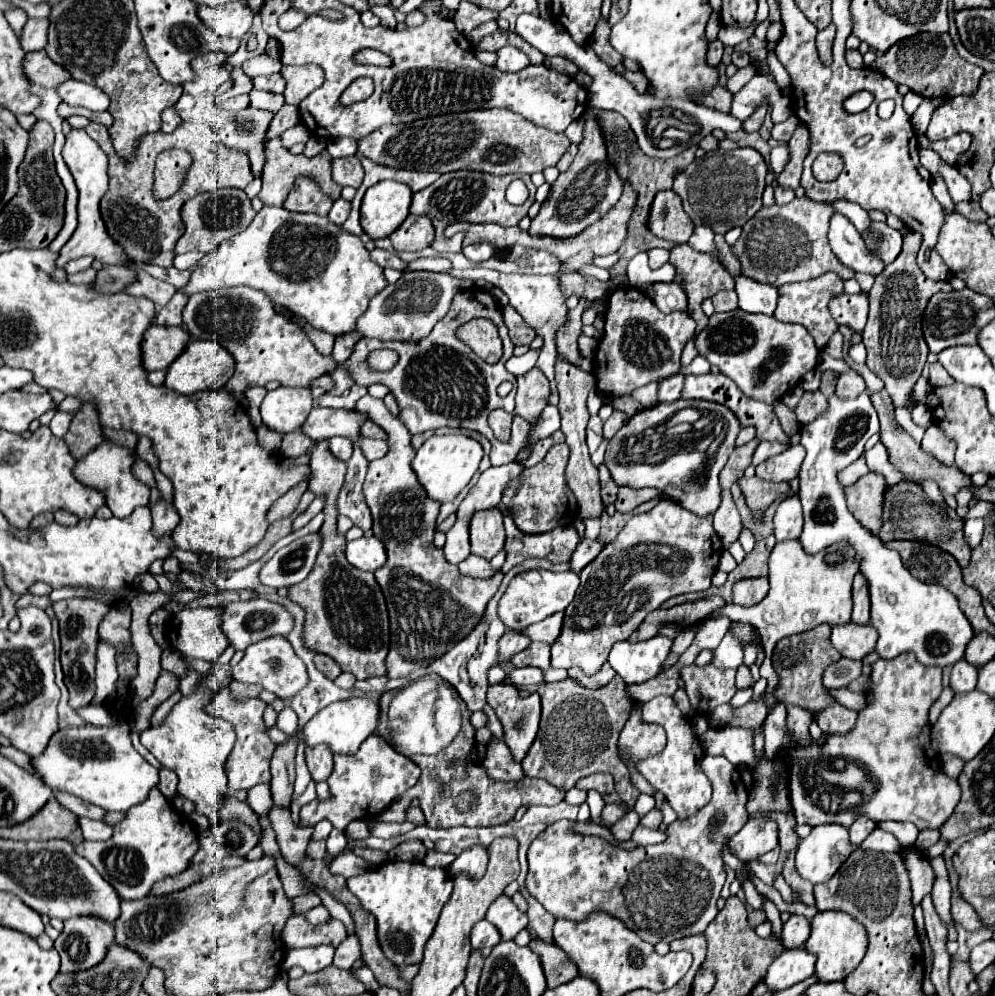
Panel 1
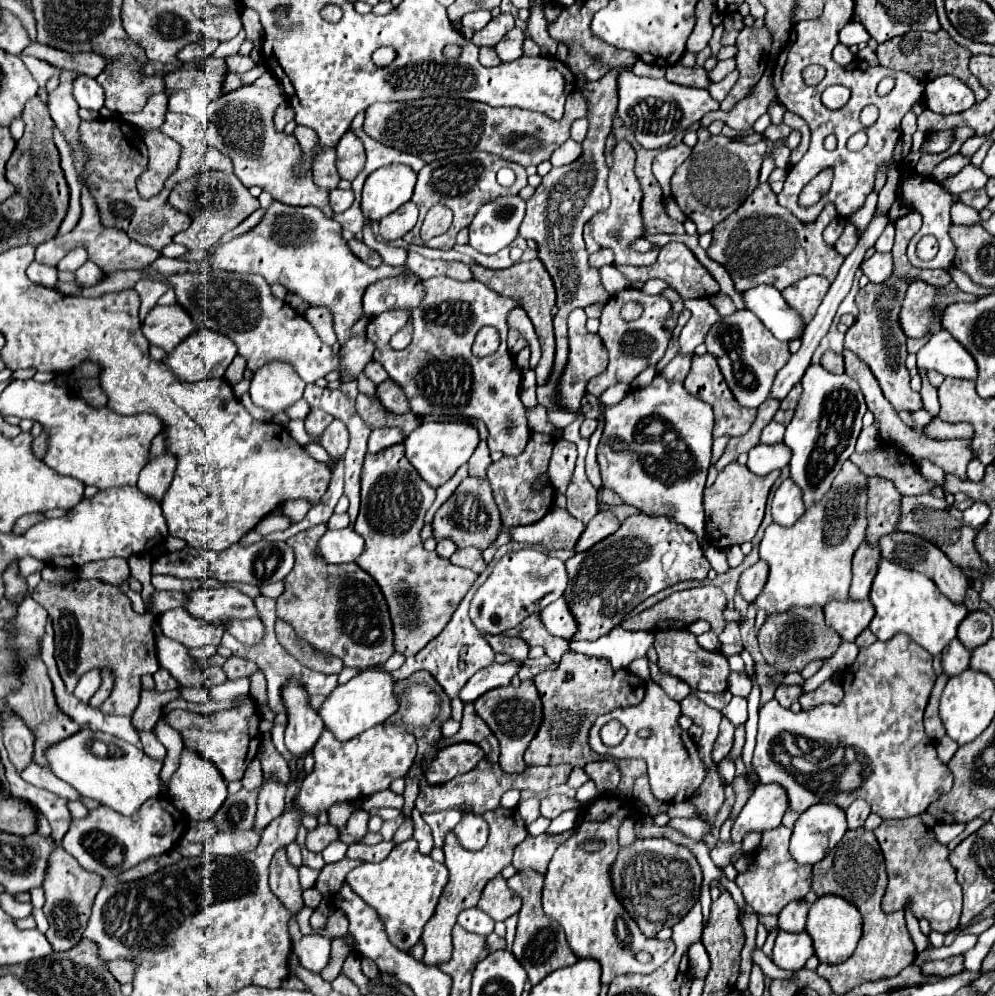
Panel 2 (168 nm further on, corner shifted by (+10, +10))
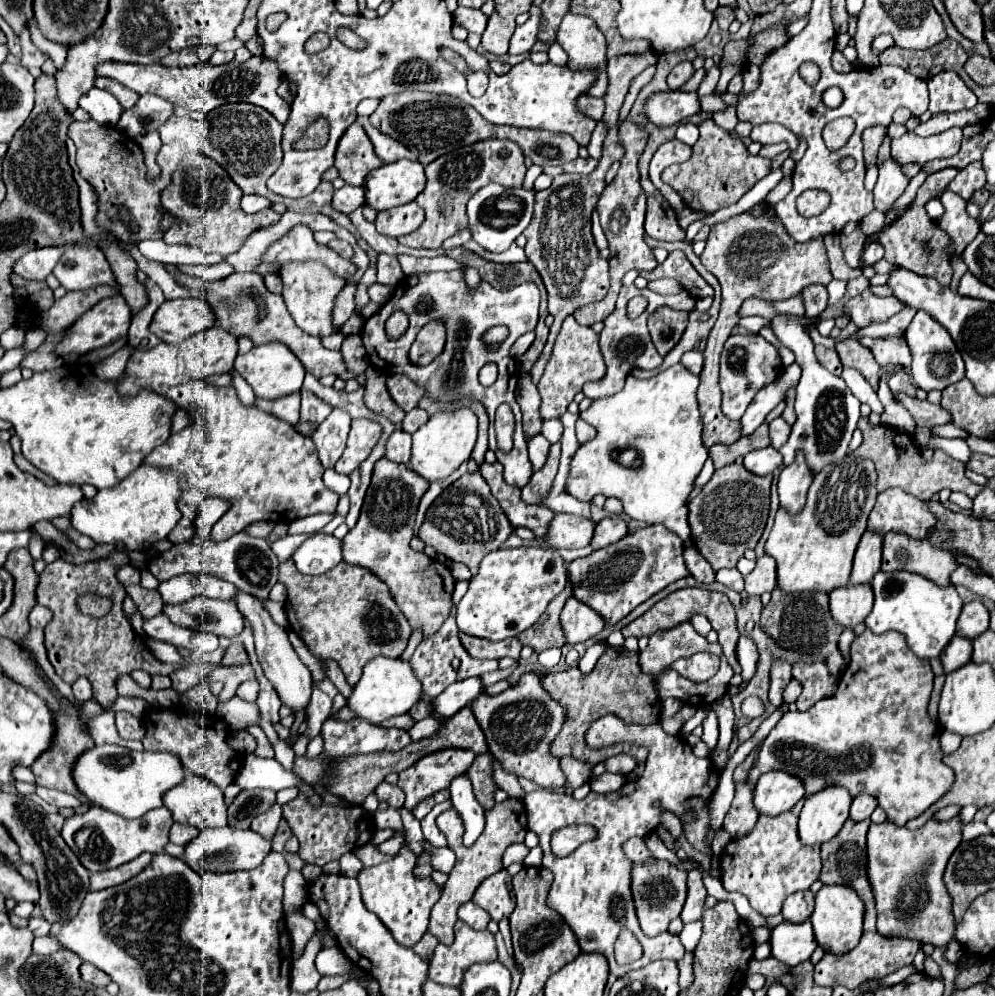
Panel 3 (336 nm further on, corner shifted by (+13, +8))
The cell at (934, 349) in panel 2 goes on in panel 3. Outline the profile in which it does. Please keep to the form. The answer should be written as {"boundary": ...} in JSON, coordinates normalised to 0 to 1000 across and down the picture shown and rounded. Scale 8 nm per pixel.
{"boundary":[[[924,311],[920,315],[920,319],[916,321],[914,329],[910,331],[912,337],[912,345],[918,353],[918,367],[916,367],[916,380],[918,386],[928,390],[928,392],[948,392],[950,388],[966,382],[970,378],[970,367],[968,367],[968,359],[960,347],[960,343],[956,341],[954,333],[940,323],[934,315],[930,315],[928,311]]]}

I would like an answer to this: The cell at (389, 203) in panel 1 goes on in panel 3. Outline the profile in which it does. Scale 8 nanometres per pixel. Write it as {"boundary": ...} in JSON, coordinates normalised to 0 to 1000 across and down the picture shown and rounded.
{"boundary":[[[399,161],[385,165],[367,179],[367,205],[377,213],[415,203],[427,189],[425,165]]]}

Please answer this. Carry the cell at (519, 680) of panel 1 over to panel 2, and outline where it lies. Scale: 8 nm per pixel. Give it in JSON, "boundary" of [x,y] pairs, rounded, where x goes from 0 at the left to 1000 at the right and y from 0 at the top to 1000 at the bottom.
{"boundary":[[[521,665],[492,667],[490,671],[482,671],[482,675],[478,675],[478,679],[474,679],[474,683],[470,683],[470,687],[466,687],[466,691],[462,693],[462,703],[476,705],[494,691],[511,689],[515,679],[521,677],[521,673],[523,673]]]}

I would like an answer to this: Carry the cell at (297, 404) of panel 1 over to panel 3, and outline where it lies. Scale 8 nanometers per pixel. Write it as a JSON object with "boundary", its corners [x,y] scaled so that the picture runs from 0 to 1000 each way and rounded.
{"boundary":[[[266,345],[266,347],[252,349],[248,355],[238,357],[236,371],[248,382],[256,398],[264,402],[276,402],[276,400],[284,400],[294,394],[301,394],[307,380],[307,369],[298,361],[298,357],[284,345]]]}

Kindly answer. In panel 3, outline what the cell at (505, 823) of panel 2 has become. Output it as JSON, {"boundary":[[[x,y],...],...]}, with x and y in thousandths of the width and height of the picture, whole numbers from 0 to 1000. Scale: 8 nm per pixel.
{"boundary":[[[510,801],[508,805],[497,807],[493,813],[487,815],[487,833],[485,833],[485,837],[471,851],[467,851],[463,847],[463,827],[461,827],[459,817],[455,817],[455,811],[449,813],[449,815],[445,815],[439,821],[439,829],[447,837],[449,849],[457,855],[459,863],[457,863],[457,869],[455,869],[455,873],[451,878],[451,884],[445,890],[445,898],[443,898],[441,906],[433,914],[433,926],[431,926],[429,936],[433,940],[437,940],[443,948],[451,950],[451,946],[455,946],[455,930],[459,926],[459,914],[461,914],[461,910],[465,910],[467,906],[473,904],[475,896],[479,894],[479,890],[487,882],[491,882],[493,878],[497,878],[497,876],[502,876],[506,871],[504,859],[506,859],[508,851],[514,849],[514,847],[518,847],[518,845],[526,845],[528,835],[530,835],[530,819],[528,819],[528,811],[526,811],[524,803]]]}

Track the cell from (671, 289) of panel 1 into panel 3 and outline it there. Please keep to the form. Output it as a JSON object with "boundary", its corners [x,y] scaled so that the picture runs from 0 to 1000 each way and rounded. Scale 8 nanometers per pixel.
{"boundary":[[[664,307],[652,317],[652,335],[658,349],[668,357],[684,339],[690,327],[690,313]]]}

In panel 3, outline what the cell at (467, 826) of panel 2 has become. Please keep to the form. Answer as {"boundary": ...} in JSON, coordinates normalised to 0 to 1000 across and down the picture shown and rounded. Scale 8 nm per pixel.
{"boundary":[[[467,777],[459,779],[453,785],[451,793],[453,793],[455,811],[461,817],[461,821],[465,823],[465,831],[467,831],[465,847],[473,849],[483,839],[483,835],[487,831],[487,815],[485,815],[483,807],[477,803],[473,785],[467,781]]]}

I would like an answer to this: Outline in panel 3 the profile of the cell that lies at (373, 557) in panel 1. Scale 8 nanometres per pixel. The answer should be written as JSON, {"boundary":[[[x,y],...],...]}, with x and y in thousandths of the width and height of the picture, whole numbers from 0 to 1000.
{"boundary":[[[315,536],[294,556],[303,576],[327,576],[345,562],[343,542],[335,536]]]}

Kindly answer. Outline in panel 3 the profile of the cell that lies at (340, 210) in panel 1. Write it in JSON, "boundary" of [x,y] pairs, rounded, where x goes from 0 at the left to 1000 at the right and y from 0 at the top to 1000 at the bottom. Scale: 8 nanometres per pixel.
{"boundary":[[[345,187],[343,191],[337,191],[335,195],[335,209],[345,213],[345,215],[353,215],[357,209],[361,209],[367,203],[367,191],[359,189],[359,187]]]}

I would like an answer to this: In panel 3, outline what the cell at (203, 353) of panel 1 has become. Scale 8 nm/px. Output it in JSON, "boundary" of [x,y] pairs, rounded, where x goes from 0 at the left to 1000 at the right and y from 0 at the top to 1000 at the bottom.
{"boundary":[[[220,327],[188,339],[180,347],[184,373],[194,382],[204,382],[214,376],[228,376],[234,371],[238,357],[238,339]]]}

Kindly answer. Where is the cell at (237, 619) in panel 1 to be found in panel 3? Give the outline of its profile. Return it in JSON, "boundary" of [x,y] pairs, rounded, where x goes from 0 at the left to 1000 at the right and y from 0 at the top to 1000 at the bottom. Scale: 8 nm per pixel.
{"boundary":[[[206,576],[172,580],[170,584],[160,586],[160,596],[162,596],[164,604],[172,606],[172,608],[184,606],[184,604],[198,600],[198,598],[234,604],[238,594],[240,594],[238,588],[234,588],[232,584],[226,584],[226,582],[220,582],[220,580],[210,580]]]}

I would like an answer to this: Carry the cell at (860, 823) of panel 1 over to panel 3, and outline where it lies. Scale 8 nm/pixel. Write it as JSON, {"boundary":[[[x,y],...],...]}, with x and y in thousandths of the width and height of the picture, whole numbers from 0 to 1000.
{"boundary":[[[865,797],[865,799],[861,799],[861,801],[857,803],[855,813],[853,813],[853,821],[859,823],[859,825],[869,823],[869,821],[875,819],[875,815],[877,815],[879,811],[881,811],[881,803],[875,801],[875,799],[871,799],[871,797]]]}

